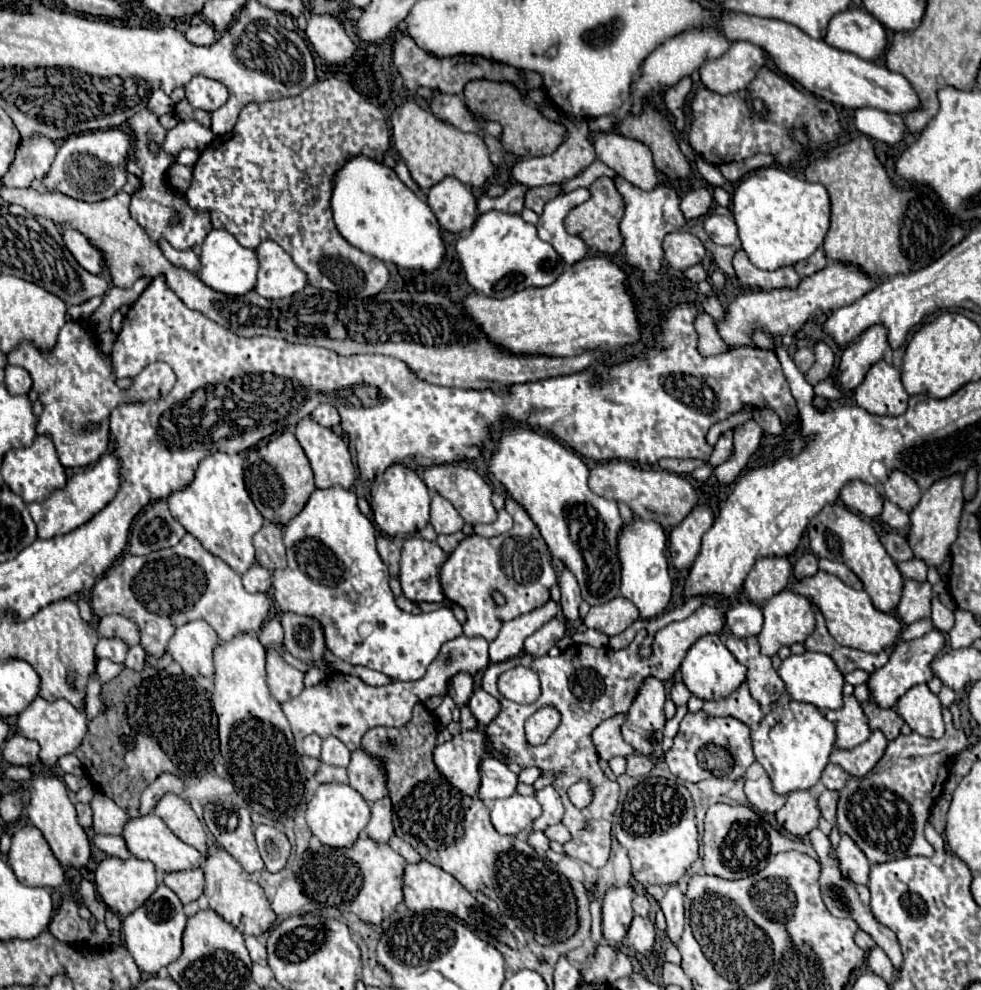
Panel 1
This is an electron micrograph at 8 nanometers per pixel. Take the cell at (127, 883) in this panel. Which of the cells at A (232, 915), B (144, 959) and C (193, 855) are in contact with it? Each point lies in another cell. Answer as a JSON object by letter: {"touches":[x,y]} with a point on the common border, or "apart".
{"A":"apart","B":{"touches":[143,902]},"C":{"touches":[147,861]}}

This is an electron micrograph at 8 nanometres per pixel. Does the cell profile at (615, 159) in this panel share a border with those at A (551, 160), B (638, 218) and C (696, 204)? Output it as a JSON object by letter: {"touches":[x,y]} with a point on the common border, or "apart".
{"A":{"touches":[593,146]},"B":{"touches":[637,185]},"C":"apart"}

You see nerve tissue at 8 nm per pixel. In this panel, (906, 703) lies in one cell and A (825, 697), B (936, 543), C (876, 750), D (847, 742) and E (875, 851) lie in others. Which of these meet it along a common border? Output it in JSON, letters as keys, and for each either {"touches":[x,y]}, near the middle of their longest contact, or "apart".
{"A":"apart","B":"apart","C":"apart","D":"apart","E":{"touches":[933,737]}}

